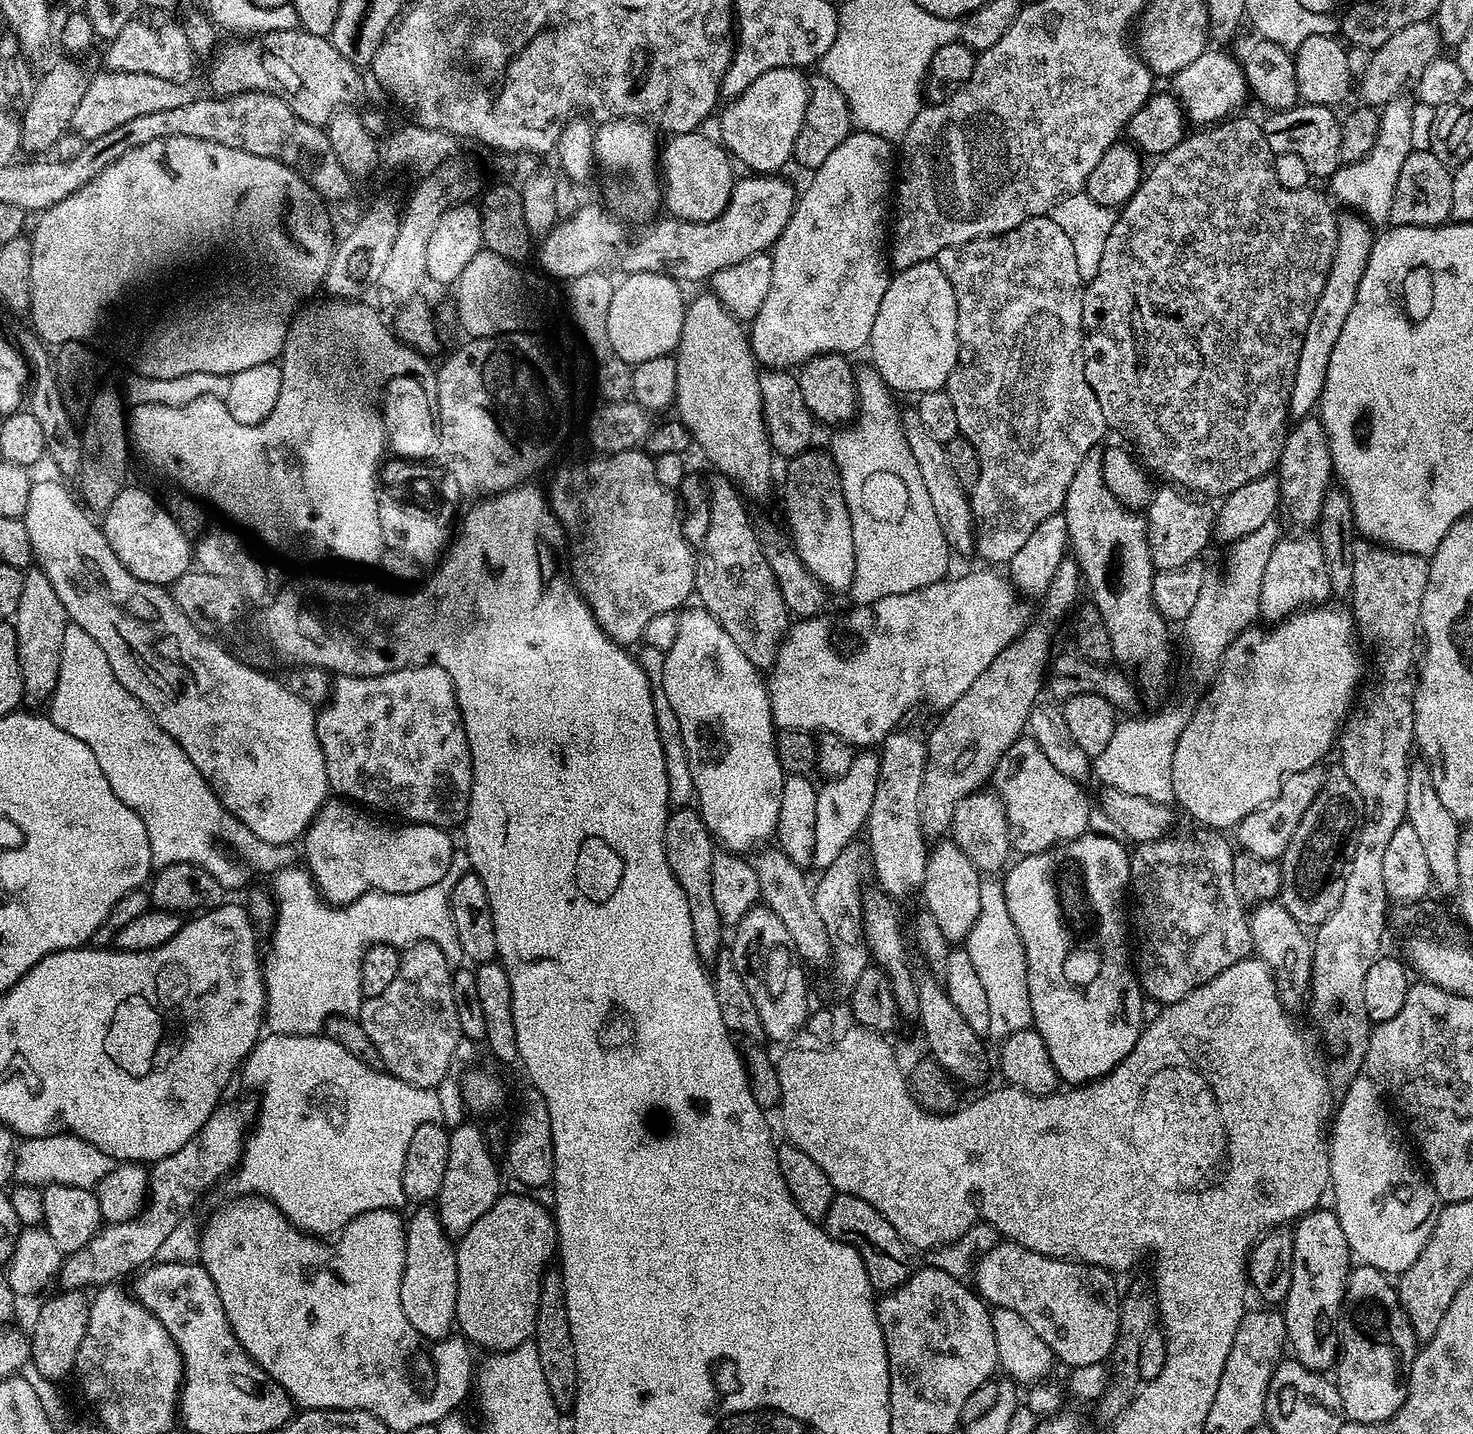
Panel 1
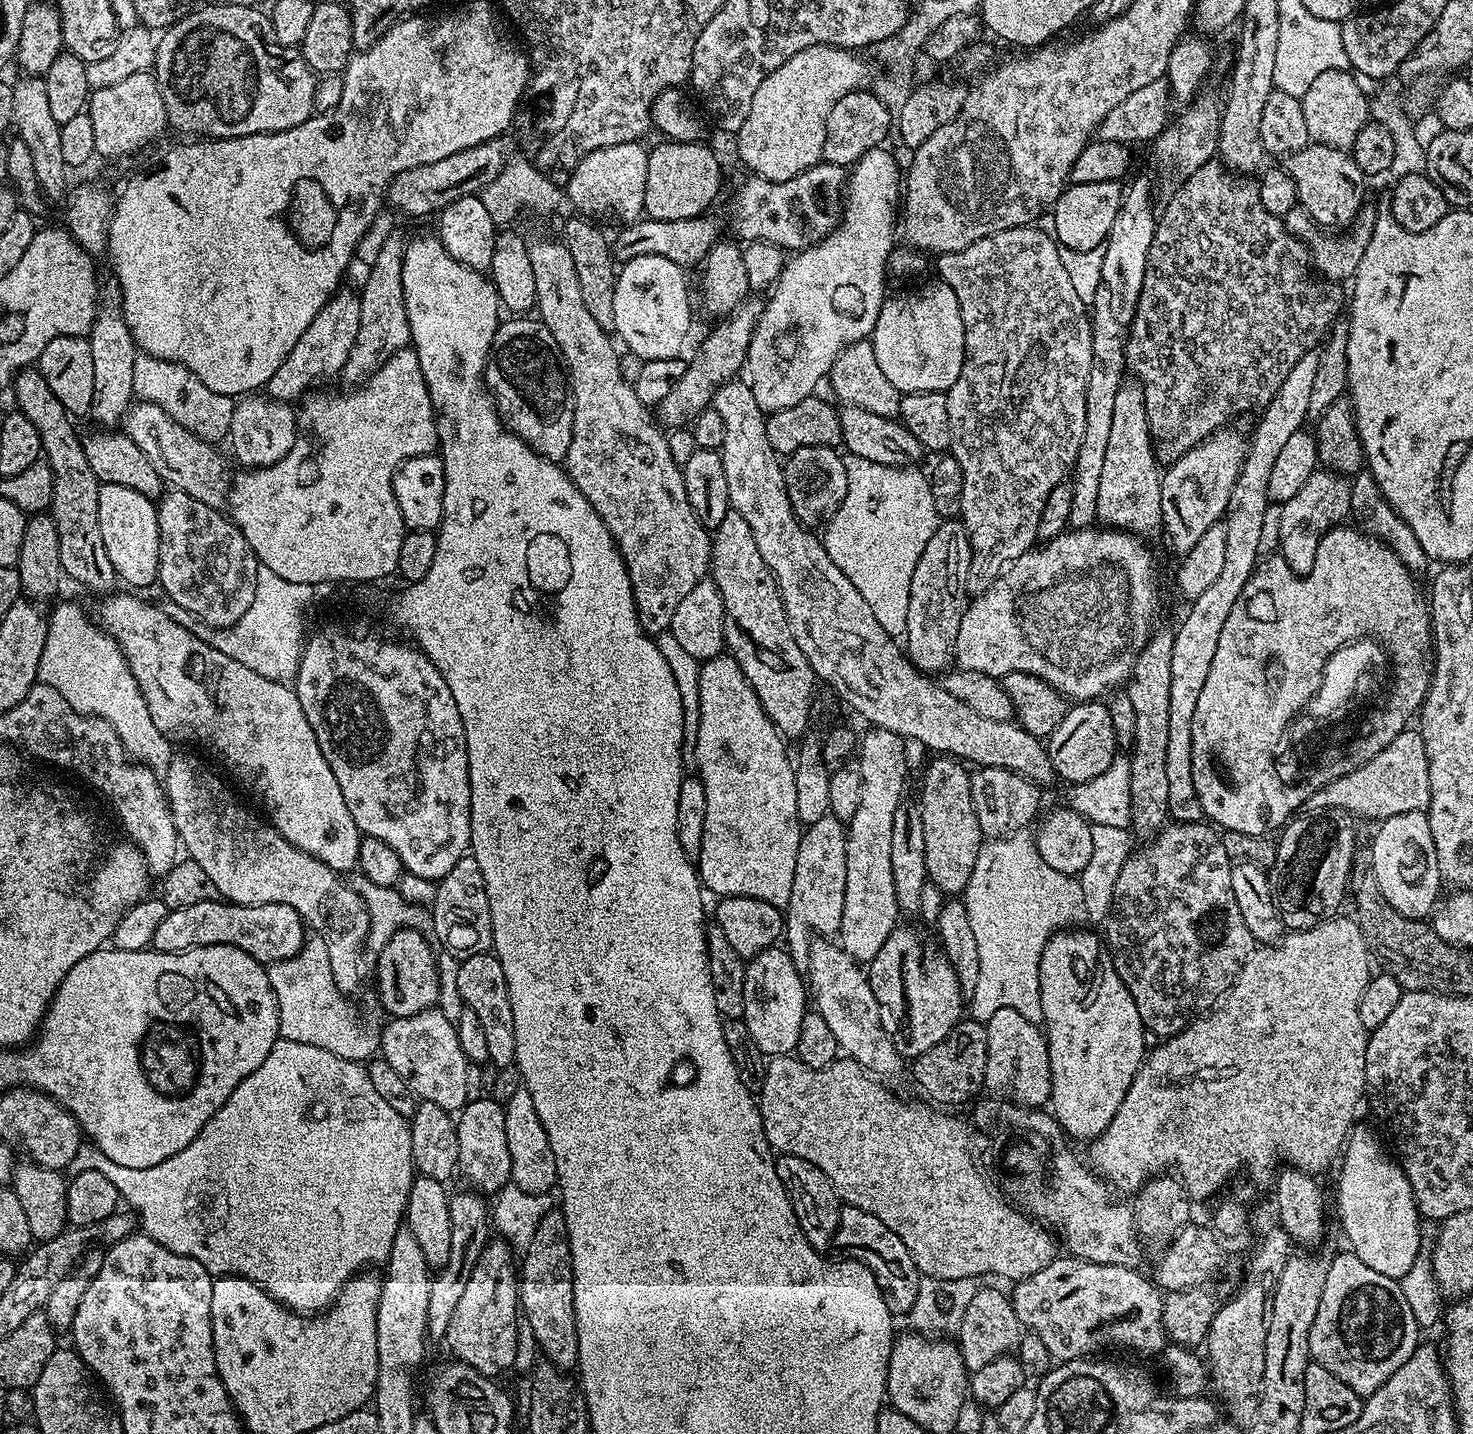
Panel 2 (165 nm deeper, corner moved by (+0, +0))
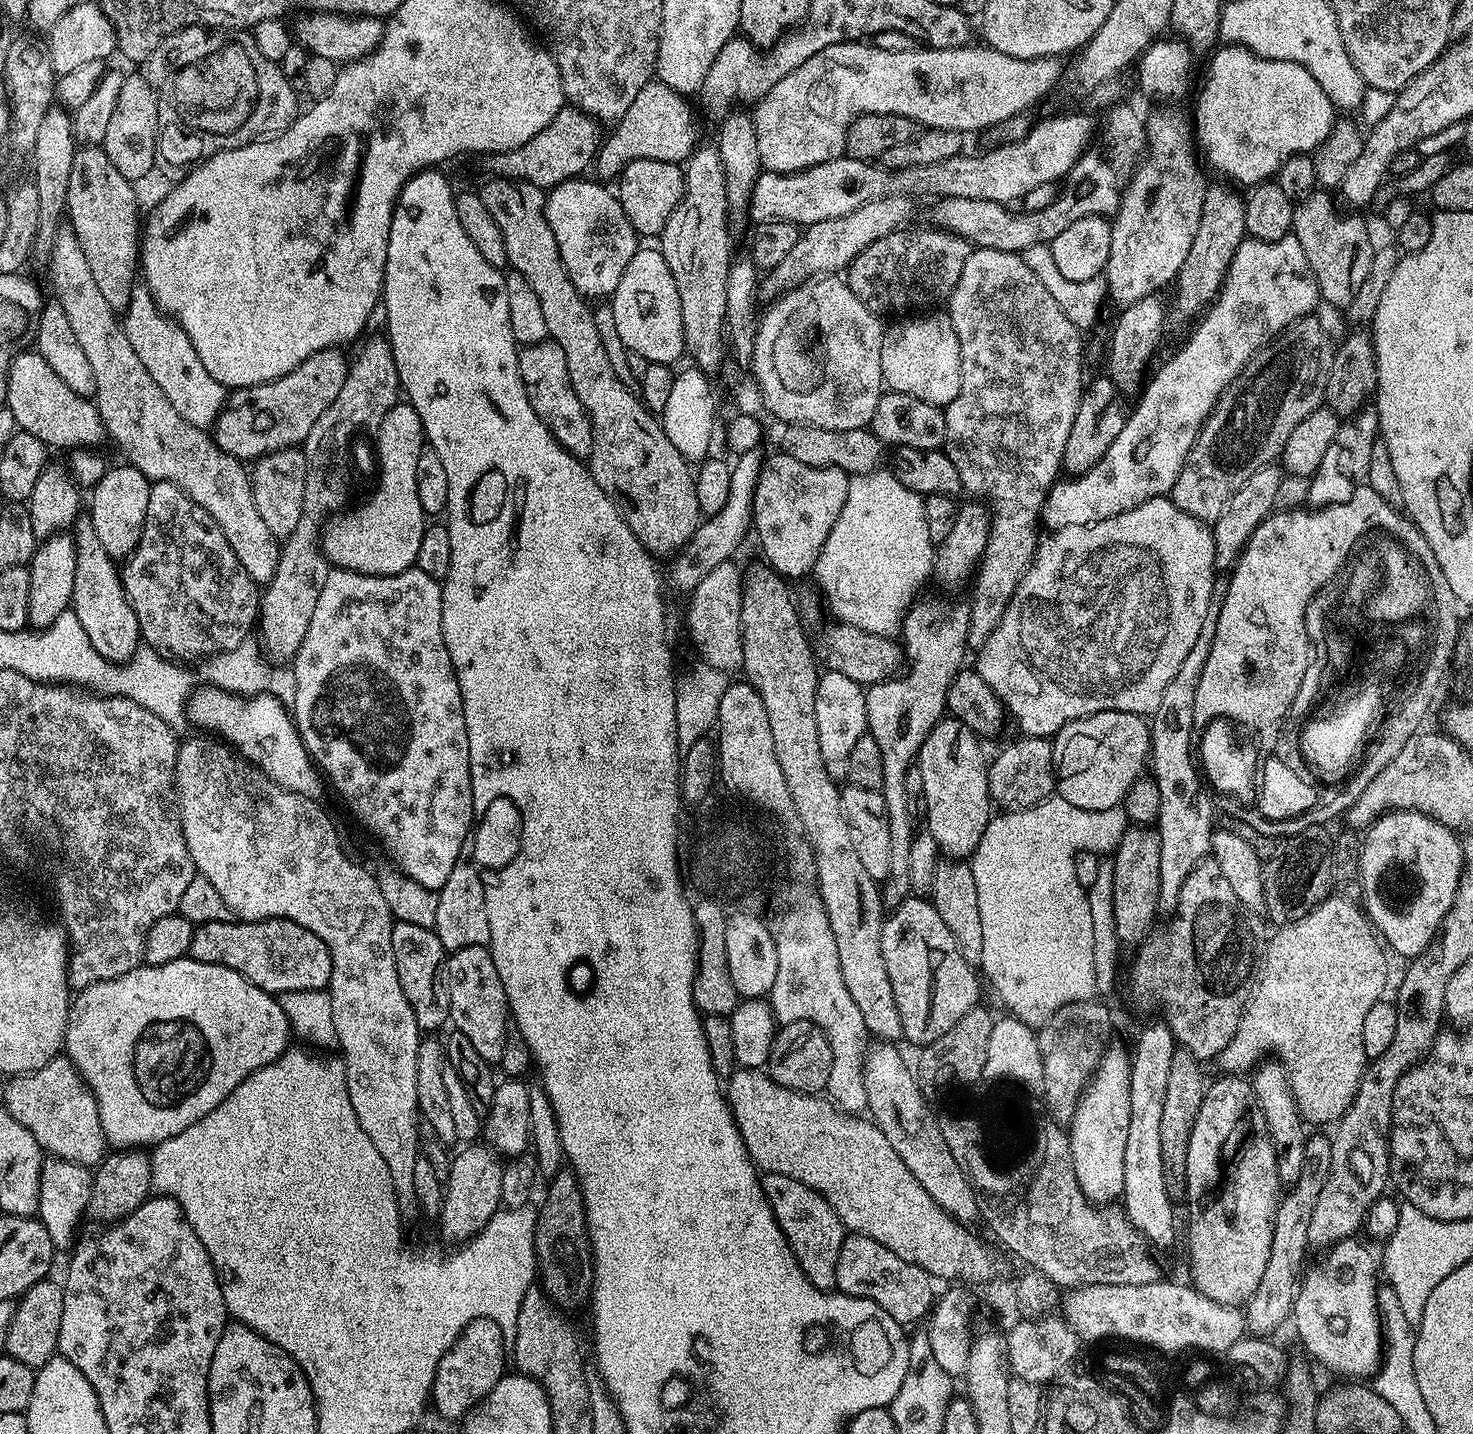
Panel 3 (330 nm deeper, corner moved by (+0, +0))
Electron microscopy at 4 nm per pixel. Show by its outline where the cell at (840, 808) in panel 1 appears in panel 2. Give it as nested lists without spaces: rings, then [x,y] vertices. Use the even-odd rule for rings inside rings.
[[[831,814],[818,818],[818,822],[803,829],[798,846],[798,862],[794,862],[794,882],[786,909],[786,927],[783,939],[788,940],[786,951],[800,970],[808,967],[808,951],[815,936],[832,938],[840,931],[842,906],[846,902],[846,842],[848,834],[845,821]]]

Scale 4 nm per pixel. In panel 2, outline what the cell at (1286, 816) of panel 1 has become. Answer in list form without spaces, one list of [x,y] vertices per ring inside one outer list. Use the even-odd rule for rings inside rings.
[[[1419,731],[1399,732],[1370,762],[1358,766],[1350,774],[1334,778],[1306,801],[1308,812],[1321,812],[1337,808],[1353,818],[1365,816],[1379,822],[1398,814],[1424,812],[1430,802],[1430,766],[1426,762],[1426,746]]]

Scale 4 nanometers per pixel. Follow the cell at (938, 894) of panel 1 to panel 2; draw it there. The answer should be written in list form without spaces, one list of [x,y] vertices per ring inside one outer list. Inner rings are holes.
[[[944,754],[933,760],[936,761],[924,772],[924,785],[918,797],[922,831],[926,837],[926,870],[930,883],[938,886],[941,892],[960,894],[970,882],[970,874],[974,874],[974,862],[978,862],[978,850],[982,843],[978,814],[974,814],[974,802],[970,794],[972,778],[969,769],[959,759]]]

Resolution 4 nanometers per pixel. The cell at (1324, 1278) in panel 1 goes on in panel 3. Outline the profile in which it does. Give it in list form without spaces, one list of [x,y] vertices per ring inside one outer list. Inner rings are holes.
[[[1272,1058],[1265,1059],[1251,1073],[1250,1083],[1256,1094],[1258,1106],[1262,1110],[1268,1137],[1274,1146],[1274,1154],[1278,1162],[1278,1178],[1281,1185],[1291,1186],[1294,1182],[1298,1182],[1298,1177],[1302,1174],[1306,1142],[1308,1141],[1306,1131],[1304,1132],[1306,1121],[1296,1105],[1296,1095],[1290,1090],[1290,1082],[1288,1075],[1284,1072],[1283,1064]]]

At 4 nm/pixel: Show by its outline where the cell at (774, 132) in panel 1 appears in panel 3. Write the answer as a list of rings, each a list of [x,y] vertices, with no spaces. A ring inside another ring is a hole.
[[[849,42],[826,46],[826,50],[818,50],[818,54],[814,54],[814,58],[806,58],[806,62],[802,62],[802,66],[798,66],[798,70],[786,74],[786,78],[778,81],[774,86],[774,90],[766,93],[755,105],[754,119],[756,122],[756,133],[758,134],[758,154],[760,155],[761,165],[769,172],[800,172],[804,168],[818,166],[822,162],[830,162],[834,158],[843,156],[845,155],[844,147],[846,146],[846,138],[848,137],[850,126],[858,117],[865,116],[866,114],[902,114],[925,129],[954,130],[955,132],[963,132],[965,134],[980,132],[983,128],[990,128],[994,124],[1004,124],[1007,120],[1014,119],[1019,112],[1026,111],[1031,104],[1036,103],[1055,84],[1058,84],[1066,71],[1065,65],[1063,63],[1060,65],[1061,61],[1055,56],[1044,56],[1027,60],[1026,58],[1010,57],[1009,54],[999,53],[998,50],[987,46],[979,46],[980,48],[972,47],[929,48],[927,46],[915,46],[908,50],[889,51],[876,48],[872,42]]]

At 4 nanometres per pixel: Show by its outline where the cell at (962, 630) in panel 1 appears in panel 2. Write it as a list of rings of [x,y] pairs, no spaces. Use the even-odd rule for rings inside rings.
[[[1093,526],[1059,532],[1053,540],[1043,541],[1039,546],[1022,554],[1001,572],[1000,577],[985,592],[979,593],[965,607],[962,626],[958,626],[956,664],[966,671],[980,671],[984,675],[995,678],[1003,678],[1011,672],[1034,674],[1050,686],[1054,686],[1061,696],[1072,702],[1092,702],[1127,685],[1128,679],[1132,677],[1134,662],[1142,654],[1154,631],[1152,619],[1155,618],[1156,607],[1160,604],[1160,580],[1156,577],[1156,560],[1152,557],[1151,550],[1144,544],[1147,543],[1131,532],[1122,532],[1107,526]]]

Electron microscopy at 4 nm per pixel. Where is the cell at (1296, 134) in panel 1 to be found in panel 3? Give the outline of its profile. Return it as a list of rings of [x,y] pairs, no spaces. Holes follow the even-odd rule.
[[[1317,190],[1295,205],[1291,235],[1298,238],[1302,250],[1306,254],[1306,262],[1310,262],[1310,270],[1320,287],[1321,301],[1325,305],[1333,304],[1340,310],[1346,310],[1350,306],[1350,302],[1354,302],[1354,294],[1358,294],[1362,282],[1366,282],[1366,274],[1370,274],[1374,243],[1372,244],[1372,236],[1368,233],[1367,226],[1356,216],[1343,216],[1336,209],[1337,201],[1335,199],[1332,201],[1327,194],[1329,194],[1327,191]]]

